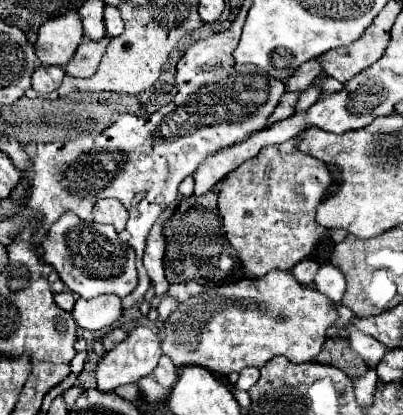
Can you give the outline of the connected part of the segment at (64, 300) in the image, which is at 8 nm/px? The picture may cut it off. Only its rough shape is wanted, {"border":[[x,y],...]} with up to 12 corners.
{"border":[[68,290],[54,294],[62,310],[70,312],[76,296]]}

